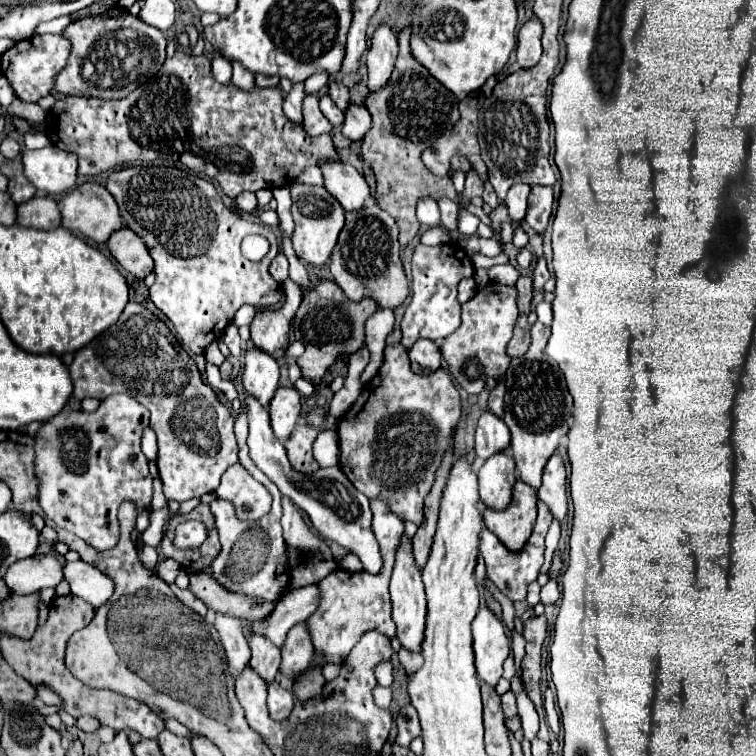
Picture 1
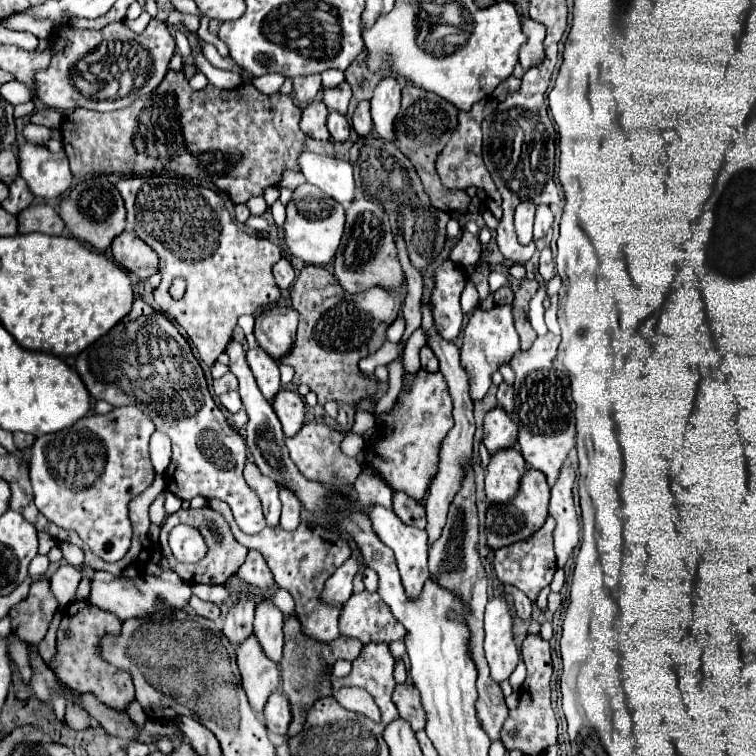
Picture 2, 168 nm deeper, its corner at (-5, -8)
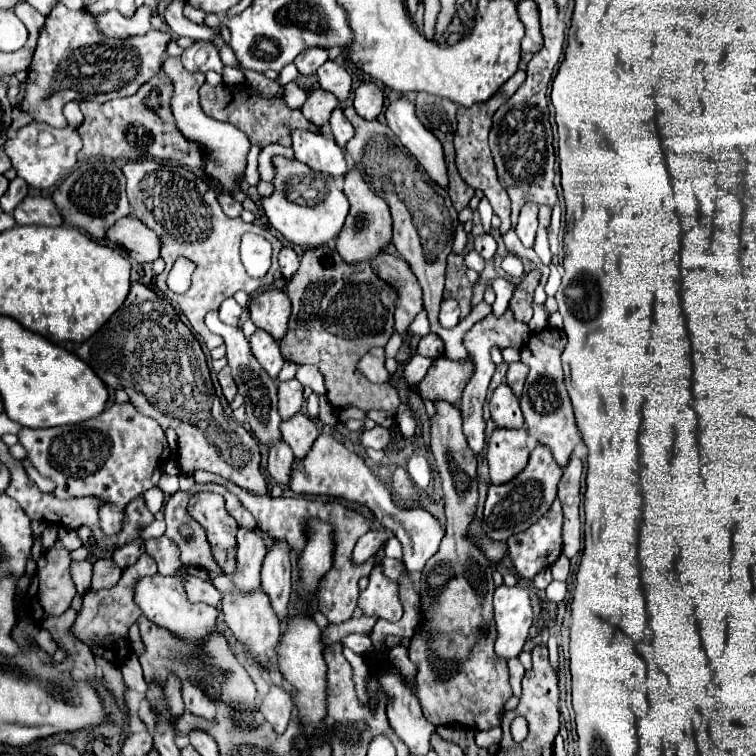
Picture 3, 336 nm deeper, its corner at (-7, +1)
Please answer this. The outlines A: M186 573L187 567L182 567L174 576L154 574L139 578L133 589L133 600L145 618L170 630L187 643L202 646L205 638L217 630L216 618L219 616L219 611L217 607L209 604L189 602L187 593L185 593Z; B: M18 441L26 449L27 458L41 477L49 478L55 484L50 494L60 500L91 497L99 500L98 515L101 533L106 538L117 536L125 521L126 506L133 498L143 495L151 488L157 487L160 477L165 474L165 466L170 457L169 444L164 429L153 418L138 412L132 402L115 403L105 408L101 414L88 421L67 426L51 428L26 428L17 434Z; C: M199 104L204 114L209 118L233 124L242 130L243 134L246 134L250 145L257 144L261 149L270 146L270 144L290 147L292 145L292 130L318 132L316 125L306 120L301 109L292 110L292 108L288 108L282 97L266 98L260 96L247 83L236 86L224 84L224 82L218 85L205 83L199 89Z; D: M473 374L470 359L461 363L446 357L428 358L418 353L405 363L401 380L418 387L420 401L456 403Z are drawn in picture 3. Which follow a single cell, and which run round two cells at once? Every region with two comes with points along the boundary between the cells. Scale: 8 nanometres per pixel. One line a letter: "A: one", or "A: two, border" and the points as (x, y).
A: one
B: one
C: one
D: two, border (435, 359), (427, 372), (417, 385)

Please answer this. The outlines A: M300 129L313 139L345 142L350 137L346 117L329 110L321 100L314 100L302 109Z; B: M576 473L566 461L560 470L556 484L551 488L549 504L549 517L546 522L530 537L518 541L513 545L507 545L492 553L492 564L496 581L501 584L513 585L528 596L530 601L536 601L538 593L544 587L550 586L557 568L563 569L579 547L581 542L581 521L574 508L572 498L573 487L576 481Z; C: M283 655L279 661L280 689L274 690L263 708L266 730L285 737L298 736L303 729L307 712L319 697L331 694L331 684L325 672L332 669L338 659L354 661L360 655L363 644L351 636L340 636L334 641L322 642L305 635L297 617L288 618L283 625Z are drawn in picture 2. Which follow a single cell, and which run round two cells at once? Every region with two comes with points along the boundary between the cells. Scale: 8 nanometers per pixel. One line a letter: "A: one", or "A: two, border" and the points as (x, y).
A: two, border (329, 110), (326, 126), (331, 139)
B: two, border (549, 516), (555, 522), (552, 532), (552, 546), (557, 567)
C: two, border (280, 689), (289, 702), (291, 711), (291, 718), (285, 732), (287, 736)

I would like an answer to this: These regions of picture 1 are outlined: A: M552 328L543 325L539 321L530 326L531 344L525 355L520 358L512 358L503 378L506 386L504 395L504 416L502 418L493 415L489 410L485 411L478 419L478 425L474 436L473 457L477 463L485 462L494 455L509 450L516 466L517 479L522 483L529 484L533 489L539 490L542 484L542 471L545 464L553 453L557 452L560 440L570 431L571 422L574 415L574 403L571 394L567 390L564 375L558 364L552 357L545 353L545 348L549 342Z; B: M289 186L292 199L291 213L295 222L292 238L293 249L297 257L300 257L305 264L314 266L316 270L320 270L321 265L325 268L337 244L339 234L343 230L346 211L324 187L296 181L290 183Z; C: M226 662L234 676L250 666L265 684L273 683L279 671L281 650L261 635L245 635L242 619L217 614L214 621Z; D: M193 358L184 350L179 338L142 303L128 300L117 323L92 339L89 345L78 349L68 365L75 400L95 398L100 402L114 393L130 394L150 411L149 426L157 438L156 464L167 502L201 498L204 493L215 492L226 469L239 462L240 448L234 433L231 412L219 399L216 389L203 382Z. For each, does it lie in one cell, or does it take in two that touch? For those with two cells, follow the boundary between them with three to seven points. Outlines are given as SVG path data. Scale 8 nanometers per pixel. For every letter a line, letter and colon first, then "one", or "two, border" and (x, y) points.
A: two, border (502, 417), (502, 421), (509, 432), (509, 449)
B: one
C: two, border (248, 636), (247, 641), (251, 654), (248, 662), (249, 665)
D: one

